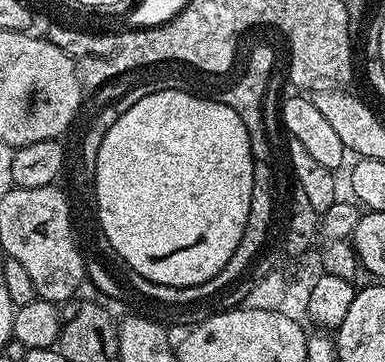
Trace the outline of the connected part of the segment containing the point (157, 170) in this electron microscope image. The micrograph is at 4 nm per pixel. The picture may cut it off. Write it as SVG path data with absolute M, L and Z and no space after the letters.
M182 88L163 89L157 94L146 95L140 99L130 111L126 111L106 131L102 139L102 147L98 147L96 174L94 185L96 185L96 217L98 228L100 228L110 241L110 247L118 253L139 275L154 283L169 285L170 287L186 288L191 285L206 283L207 280L214 279L230 263L230 255L238 247L242 239L242 231L246 231L246 219L250 215L250 199L252 198L252 188L254 187L254 167L256 161L250 151L250 139L246 135L246 127L233 108L228 107L218 99L212 101L208 97L196 97L195 92L187 93Z

